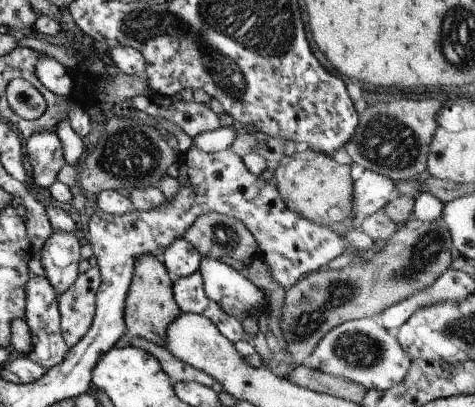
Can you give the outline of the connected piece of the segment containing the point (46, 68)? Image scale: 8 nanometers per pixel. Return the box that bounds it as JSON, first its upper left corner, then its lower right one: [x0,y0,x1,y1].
[34,54,75,97]

